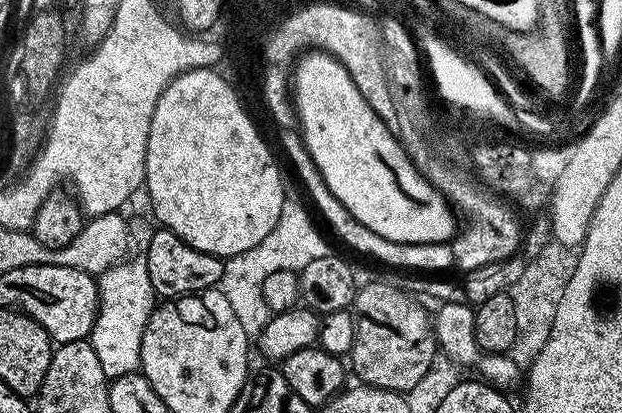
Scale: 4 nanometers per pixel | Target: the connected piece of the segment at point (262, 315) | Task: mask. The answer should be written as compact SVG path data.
M287 196L280 210L280 219L272 231L268 232L268 235L264 236L255 248L225 259L223 263L220 289L228 302L232 304L232 312L235 313L236 320L239 320L247 337L256 338L260 335L271 316L263 296L265 277L280 270L297 272L304 264L329 252L330 246L312 222L305 208L294 199L294 196Z

